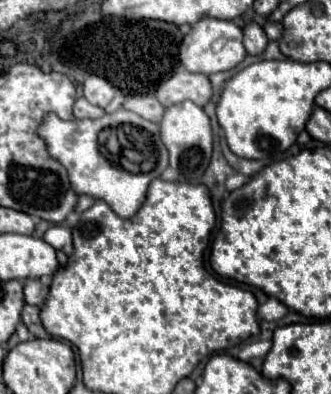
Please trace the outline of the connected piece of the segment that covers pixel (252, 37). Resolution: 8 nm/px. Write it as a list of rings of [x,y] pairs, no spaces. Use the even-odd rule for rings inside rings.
[[[249,24],[249,26],[245,26],[245,38],[243,38],[243,44],[245,44],[245,48],[247,48],[247,54],[253,54],[253,56],[257,56],[257,54],[263,54],[265,52],[265,48],[267,48],[267,36],[265,36],[265,32],[263,32],[263,28],[259,26],[259,24]]]

